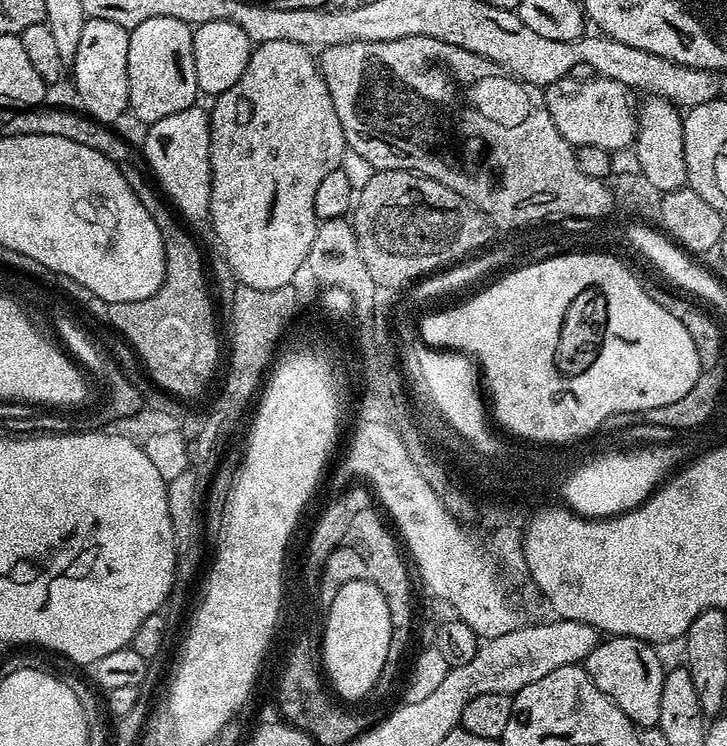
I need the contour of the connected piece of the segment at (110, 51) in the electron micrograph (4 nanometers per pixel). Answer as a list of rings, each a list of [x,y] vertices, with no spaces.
[[[106,18],[85,19],[78,54],[74,54],[70,65],[70,80],[72,76],[76,83],[79,107],[101,124],[115,125],[115,120],[129,111],[126,74],[126,50],[130,50],[128,34],[129,29],[118,26],[118,22],[106,22]]]

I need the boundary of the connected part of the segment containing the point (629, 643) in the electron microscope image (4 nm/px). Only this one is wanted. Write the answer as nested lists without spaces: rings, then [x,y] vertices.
[[[608,636],[601,639],[588,657],[583,668],[590,674],[594,686],[630,718],[637,729],[655,728],[660,723],[662,714],[662,682],[666,664],[660,661],[655,647],[647,640],[633,636]]]

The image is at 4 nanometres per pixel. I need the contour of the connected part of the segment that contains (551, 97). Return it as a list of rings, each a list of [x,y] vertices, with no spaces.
[[[572,75],[544,88],[550,118],[554,118],[558,134],[562,134],[568,144],[576,148],[598,146],[611,153],[619,148],[632,148],[636,143],[638,104],[632,101],[632,96],[633,93],[622,82],[603,78],[575,80]]]

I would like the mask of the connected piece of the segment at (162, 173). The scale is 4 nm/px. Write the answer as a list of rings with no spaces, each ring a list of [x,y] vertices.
[[[200,106],[178,110],[178,114],[169,114],[167,118],[147,125],[145,132],[148,133],[144,136],[144,156],[148,159],[147,171],[151,173],[154,180],[154,175],[156,175],[155,183],[159,191],[167,197],[171,207],[189,225],[196,224],[199,220],[207,221],[210,210],[212,171],[210,170],[210,122],[208,118],[209,113],[205,109],[203,112]]]

